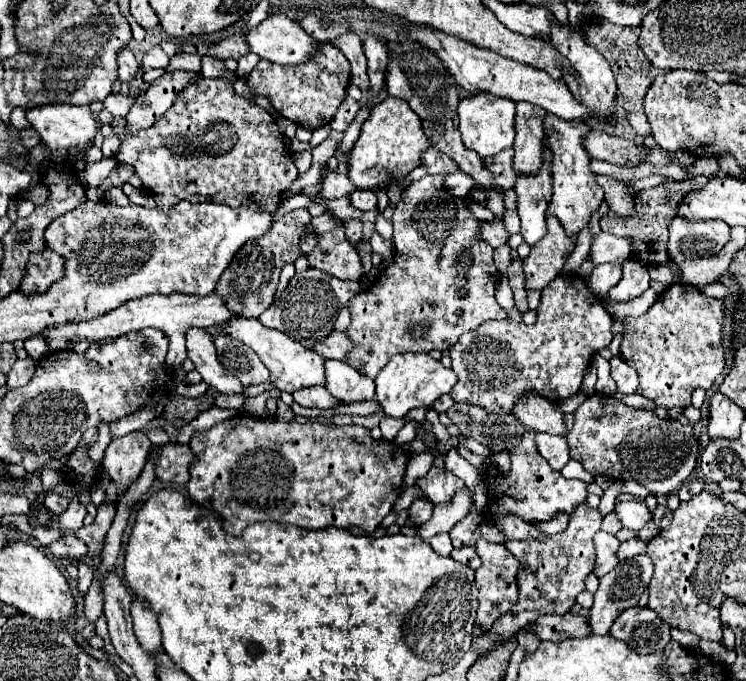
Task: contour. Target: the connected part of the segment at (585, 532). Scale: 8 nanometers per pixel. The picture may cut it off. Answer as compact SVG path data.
M584 503L584 507L576 509L576 515L570 515L568 529L558 535L550 535L544 539L526 539L526 541L506 541L508 551L520 561L518 583L520 583L520 599L516 607L504 619L496 621L492 631L500 631L500 635L512 635L512 631L528 627L540 615L564 615L576 601L576 595L584 591L584 579L594 569L596 549L592 537L600 531L600 513Z

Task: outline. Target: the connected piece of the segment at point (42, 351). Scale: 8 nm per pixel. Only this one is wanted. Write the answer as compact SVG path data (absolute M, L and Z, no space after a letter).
M36 335L32 339L26 339L24 341L24 349L26 353L32 357L32 359L42 359L46 353L48 353L48 345L46 345L46 339L42 335Z

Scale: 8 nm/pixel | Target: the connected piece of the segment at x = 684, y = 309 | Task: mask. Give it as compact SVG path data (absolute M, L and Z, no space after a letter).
M672 283L644 315L624 317L620 353L638 371L636 393L654 401L656 407L686 409L696 389L708 391L726 365L722 347L724 311L722 301L702 295L698 287Z

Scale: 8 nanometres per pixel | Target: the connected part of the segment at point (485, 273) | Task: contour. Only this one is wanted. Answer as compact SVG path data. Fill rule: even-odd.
M426 175L420 181L412 181L410 187L402 191L402 197L392 217L392 241L396 251L394 259L368 291L362 291L348 301L352 321L344 333L352 341L352 349L348 353L346 363L356 371L364 369L370 379L374 379L396 353L428 353L432 349L448 351L462 333L476 329L484 321L508 319L508 313L494 299L496 283L500 279L492 259L494 249L490 249L482 241L476 241L478 219L466 207L466 199L456 199L442 191L442 181L444 175ZM464 249L472 251L472 265L468 269L468 275L460 279L456 275L456 259ZM458 287L466 289L466 297L458 297Z

